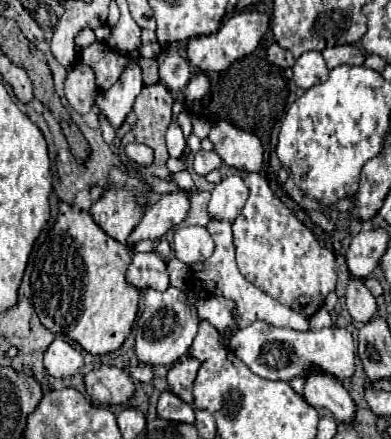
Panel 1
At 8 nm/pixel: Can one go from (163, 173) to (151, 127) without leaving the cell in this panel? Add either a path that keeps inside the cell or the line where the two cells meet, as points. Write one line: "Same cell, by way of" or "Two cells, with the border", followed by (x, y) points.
Same cell, by way of (159, 163)

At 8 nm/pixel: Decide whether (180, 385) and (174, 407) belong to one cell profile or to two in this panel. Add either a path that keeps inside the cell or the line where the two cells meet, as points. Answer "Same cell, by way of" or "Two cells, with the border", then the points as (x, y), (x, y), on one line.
Two cells, with the border (169, 390), (173, 394), (175, 394), (175, 396), (181, 398), (183, 402), (187, 402), (187, 404), (193, 405)

